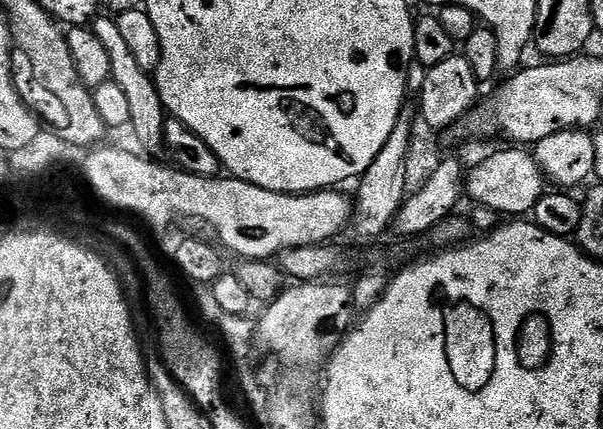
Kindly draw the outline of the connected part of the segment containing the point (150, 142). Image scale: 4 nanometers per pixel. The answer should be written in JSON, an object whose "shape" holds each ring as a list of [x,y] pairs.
{"shape":[[[98,16],[91,27],[95,35],[99,35],[107,55],[111,55],[111,71],[113,72],[111,80],[119,83],[119,87],[123,87],[123,95],[127,98],[131,110],[129,120],[131,130],[133,129],[134,135],[141,140],[142,147],[140,148],[150,158],[157,159],[157,156],[165,149],[165,122],[167,120],[165,105],[157,90],[157,82],[150,74],[143,71],[143,67],[139,67],[139,63],[135,63],[135,58],[132,57],[131,50],[128,49],[127,42],[123,40],[123,35],[119,32],[117,22],[112,16]]]}

